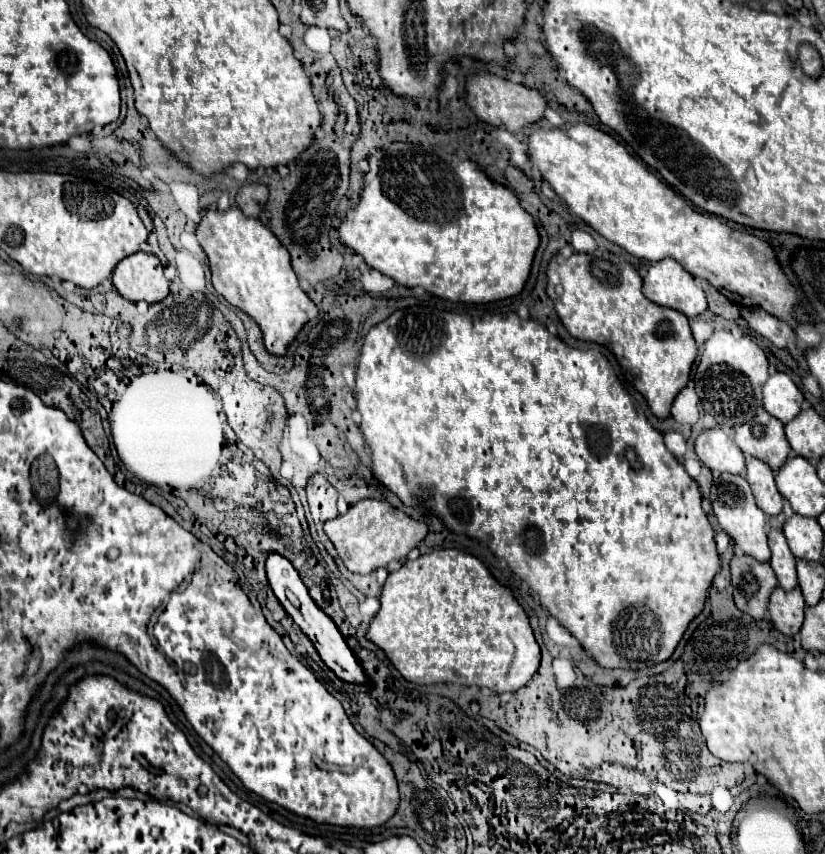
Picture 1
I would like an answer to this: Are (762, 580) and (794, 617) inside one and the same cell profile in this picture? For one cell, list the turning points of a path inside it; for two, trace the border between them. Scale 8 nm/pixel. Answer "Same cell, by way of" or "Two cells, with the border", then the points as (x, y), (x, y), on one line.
Two cells, with the border (768, 618), (767, 610), (770, 595), (772, 594), (772, 591), (777, 586), (779, 586)

